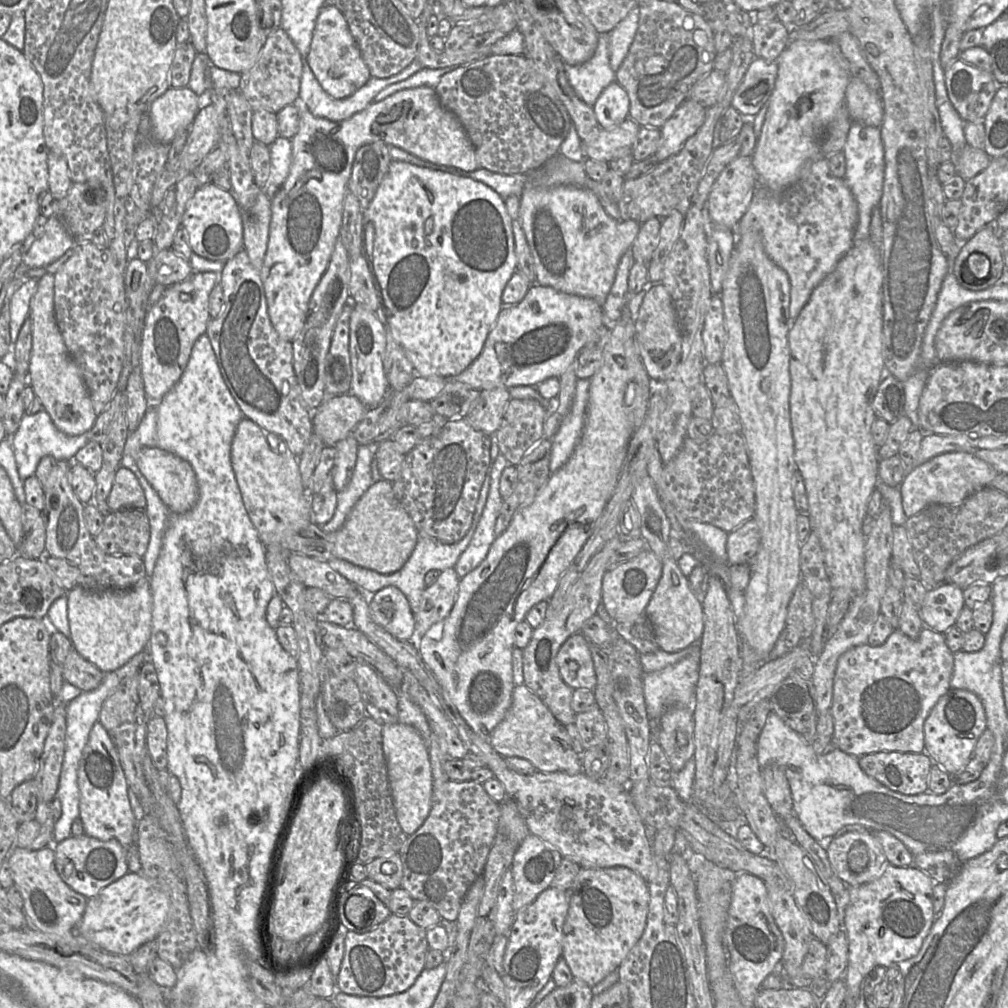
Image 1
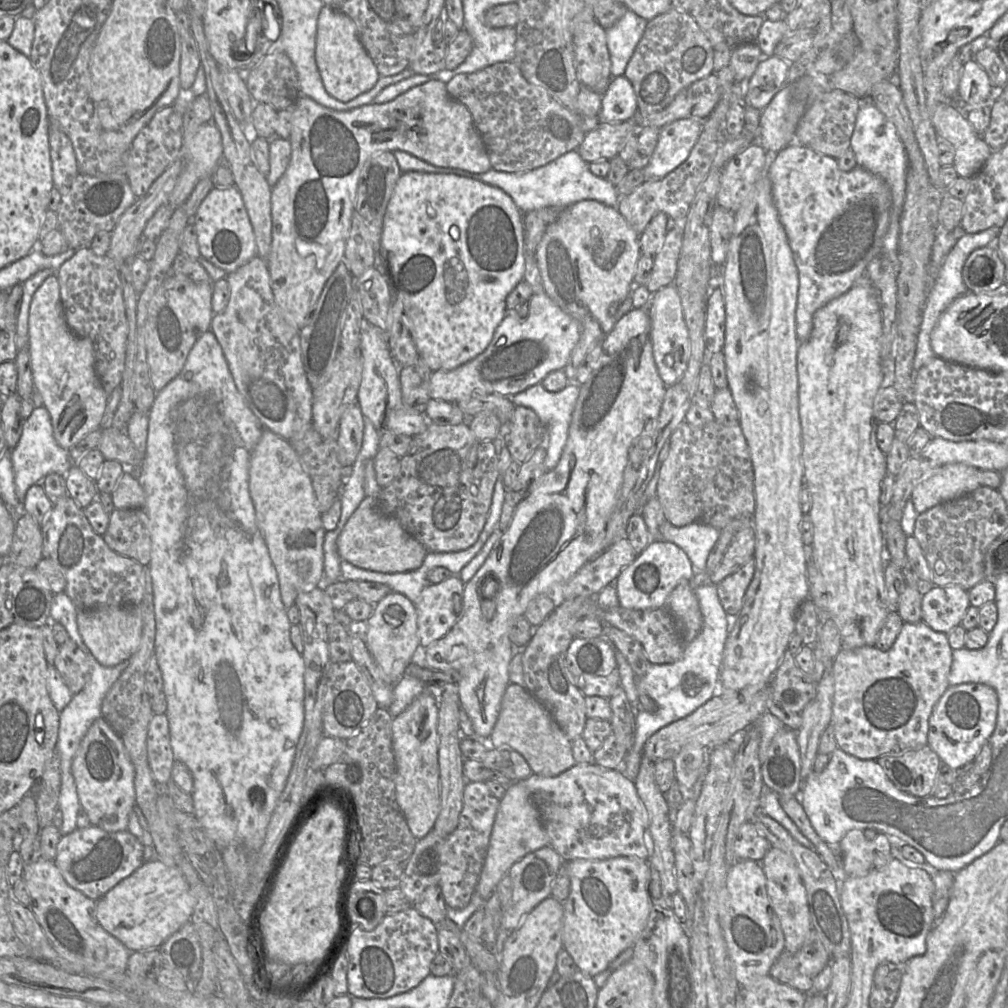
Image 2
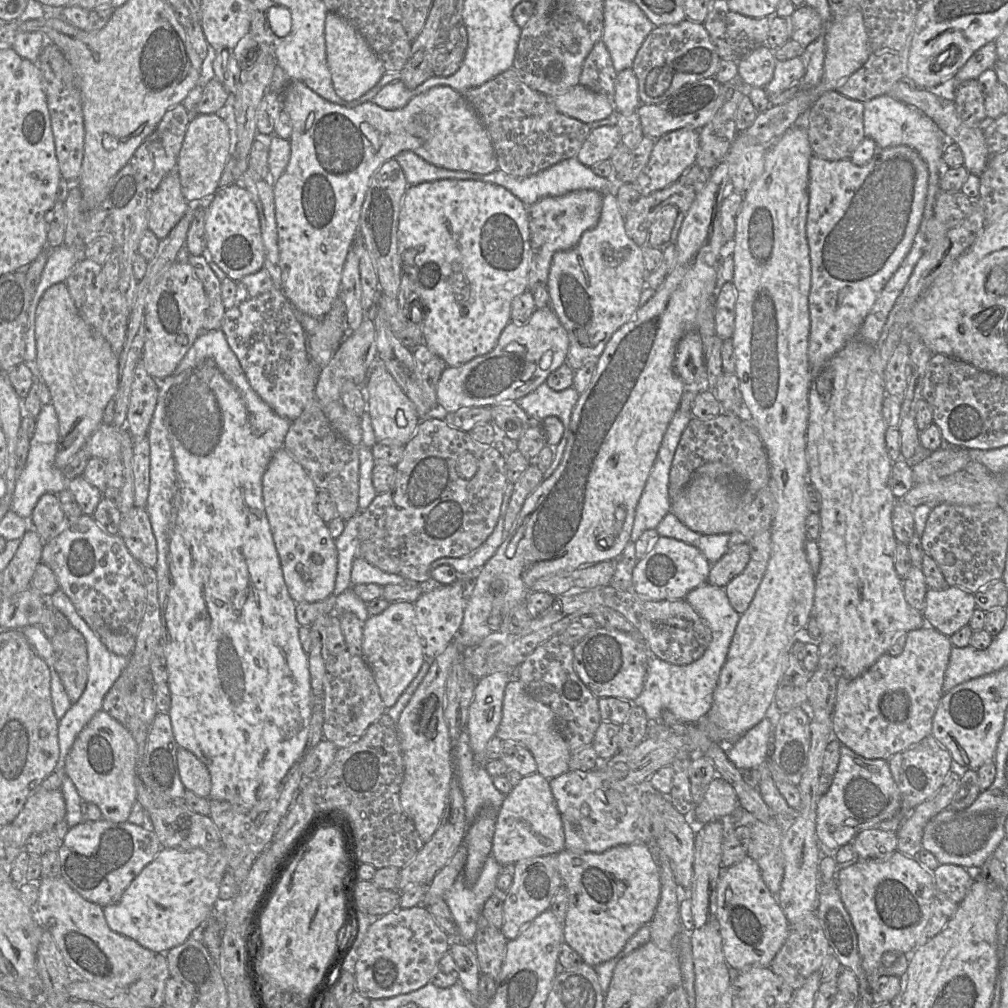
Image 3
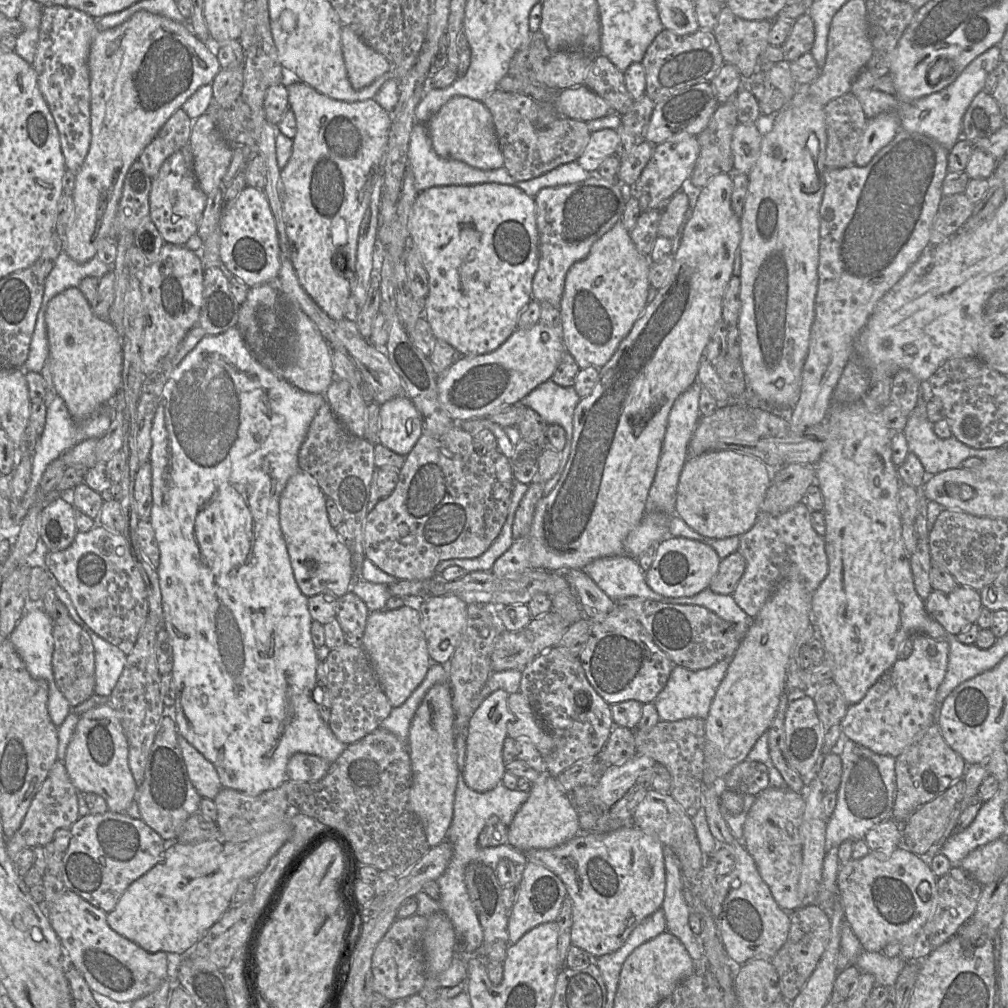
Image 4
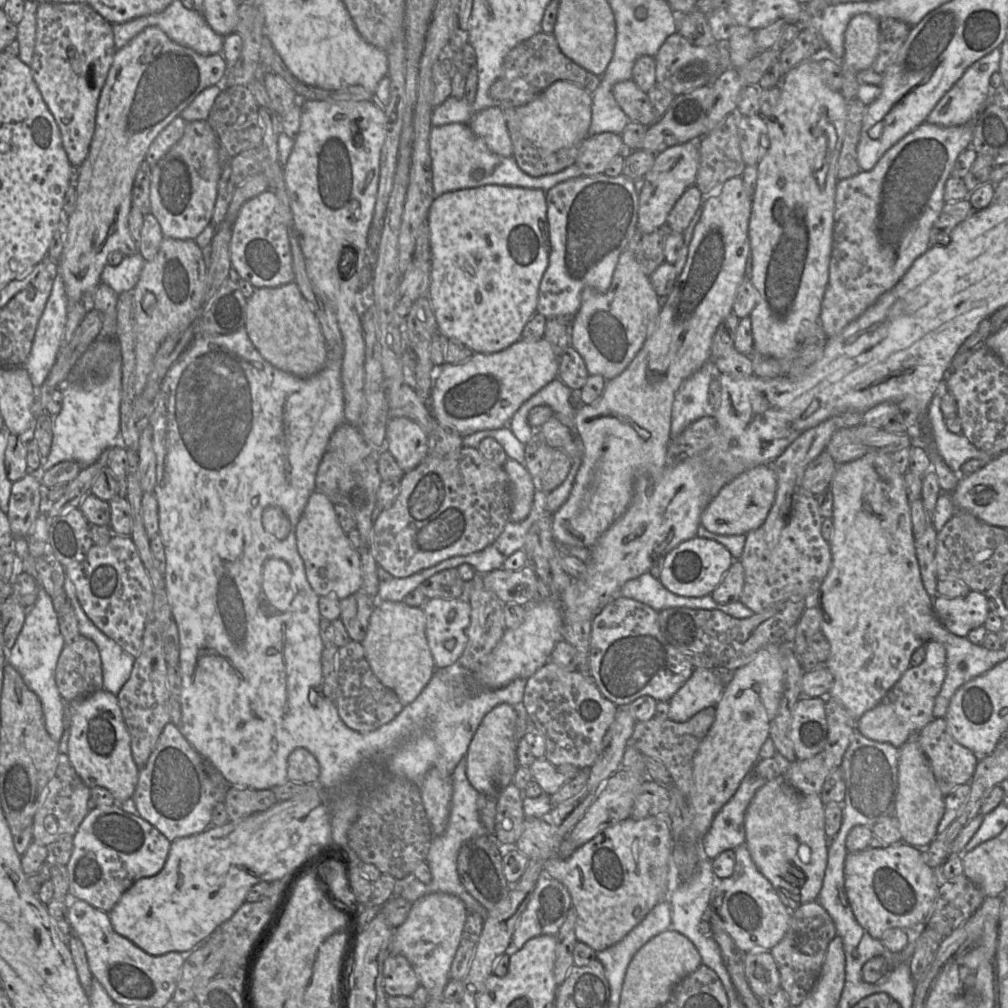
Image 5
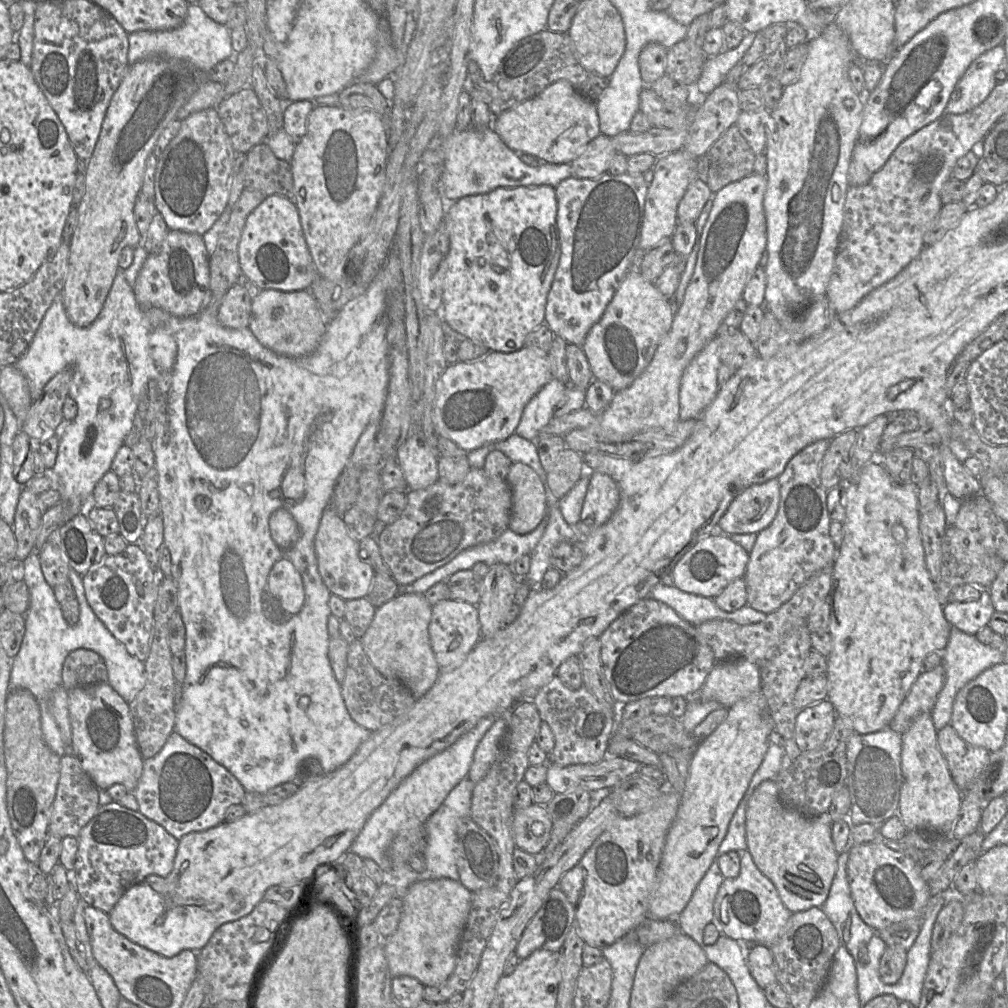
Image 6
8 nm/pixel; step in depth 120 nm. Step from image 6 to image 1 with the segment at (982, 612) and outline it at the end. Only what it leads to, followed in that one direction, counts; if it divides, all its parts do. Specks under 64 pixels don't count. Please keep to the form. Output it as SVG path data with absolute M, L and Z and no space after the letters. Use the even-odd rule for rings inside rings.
M944 582L929 590L920 608L925 626L940 633L945 633L954 626L965 606L963 589L955 584Z

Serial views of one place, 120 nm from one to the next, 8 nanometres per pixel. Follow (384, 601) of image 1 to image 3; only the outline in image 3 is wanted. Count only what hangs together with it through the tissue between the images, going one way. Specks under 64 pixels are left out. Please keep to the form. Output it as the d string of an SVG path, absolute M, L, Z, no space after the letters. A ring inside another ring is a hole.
M407 601L391 602L383 612L369 616L363 623L363 657L373 673L383 704L388 709L397 702L425 661L414 604Z

